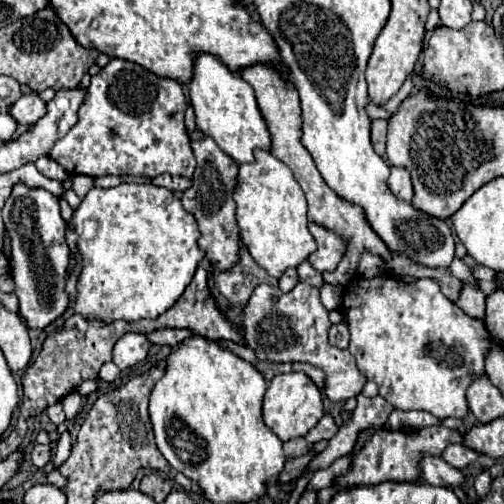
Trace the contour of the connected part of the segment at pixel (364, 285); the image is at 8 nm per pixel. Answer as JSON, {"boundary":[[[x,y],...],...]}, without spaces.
{"boundary":[[[379,275],[373,279],[351,281],[339,307],[343,323],[349,327],[349,351],[357,361],[359,371],[377,383],[379,395],[401,411],[427,411],[439,419],[463,419],[467,415],[465,389],[471,381],[483,375],[483,355],[491,347],[483,321],[467,317],[455,303],[451,303],[433,279],[417,279],[405,283],[401,279]]]}

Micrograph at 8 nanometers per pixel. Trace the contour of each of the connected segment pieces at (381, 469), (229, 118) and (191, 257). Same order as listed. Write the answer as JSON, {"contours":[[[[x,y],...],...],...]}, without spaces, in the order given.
{"contours":[[[[443,425],[425,427],[425,429],[419,429],[413,433],[381,429],[353,457],[351,471],[347,475],[339,477],[337,485],[377,485],[377,483],[385,483],[385,481],[415,481],[419,477],[419,459],[423,453],[441,455],[449,443],[459,443],[459,441],[461,441],[459,431],[445,429]]],[[[197,53],[189,81],[189,101],[195,109],[197,129],[209,135],[235,163],[253,163],[253,149],[269,149],[269,131],[259,113],[255,93],[237,73],[223,65],[215,55]]],[[[121,183],[111,189],[93,187],[81,201],[79,209],[73,211],[75,229],[67,229],[67,241],[71,249],[79,245],[83,259],[83,271],[77,281],[77,303],[75,311],[83,317],[101,319],[105,323],[125,319],[155,319],[173,307],[173,301],[181,297],[205,251],[199,247],[199,229],[191,213],[187,213],[181,201],[165,187],[155,187],[151,183]]]]}

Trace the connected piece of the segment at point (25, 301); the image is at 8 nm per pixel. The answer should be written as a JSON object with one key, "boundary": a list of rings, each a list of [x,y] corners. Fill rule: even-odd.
{"boundary":[[[19,183],[3,205],[3,221],[11,237],[9,263],[15,281],[15,295],[19,297],[19,311],[31,329],[45,329],[69,307],[65,285],[71,251],[65,241],[67,223],[61,217],[59,197],[45,189],[31,189]]]}

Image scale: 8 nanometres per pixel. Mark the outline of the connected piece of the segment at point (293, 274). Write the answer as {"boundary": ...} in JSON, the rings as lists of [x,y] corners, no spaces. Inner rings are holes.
{"boundary":[[[287,269],[287,271],[279,277],[279,289],[281,289],[283,293],[289,293],[289,291],[295,287],[297,281],[299,281],[297,271],[295,271],[295,269]]]}

